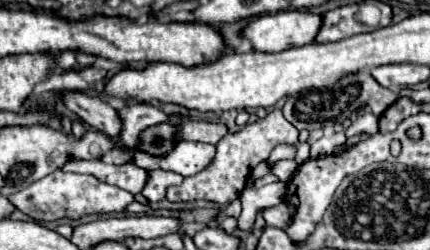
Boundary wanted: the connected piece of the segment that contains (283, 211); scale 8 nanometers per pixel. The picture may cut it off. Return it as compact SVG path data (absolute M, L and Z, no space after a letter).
M281 202L279 206L265 208L263 209L263 218L266 223L273 223L273 227L286 229L291 222L291 206L287 202Z

